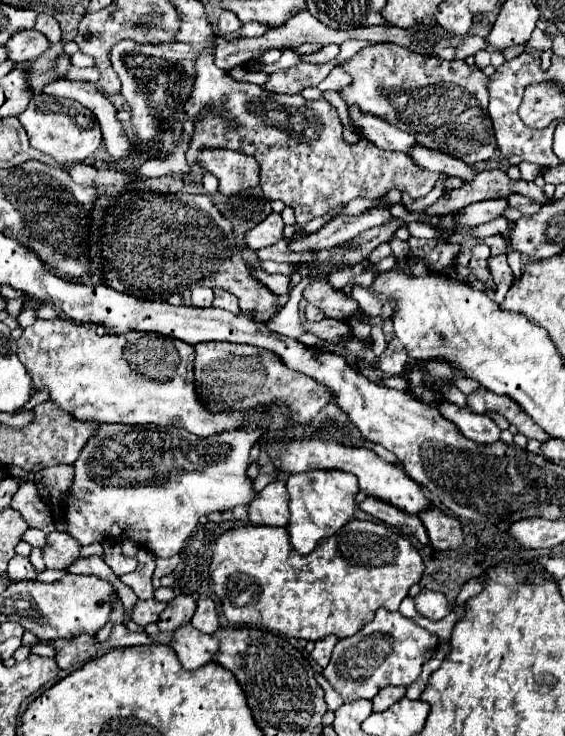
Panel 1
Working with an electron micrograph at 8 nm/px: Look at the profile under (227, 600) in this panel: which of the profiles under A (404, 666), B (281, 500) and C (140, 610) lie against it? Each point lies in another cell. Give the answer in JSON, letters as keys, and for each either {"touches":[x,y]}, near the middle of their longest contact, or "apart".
{"A":{"touches":[369,621]},"B":{"touches":[269,525]},"C":"apart"}

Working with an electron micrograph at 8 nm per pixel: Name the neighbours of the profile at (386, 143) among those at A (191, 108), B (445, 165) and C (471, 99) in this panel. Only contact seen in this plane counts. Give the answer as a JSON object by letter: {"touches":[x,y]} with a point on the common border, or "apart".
{"A":{"touches":[383,149]},"B":{"touches":[412,147]},"C":{"touches":[386,122]}}

